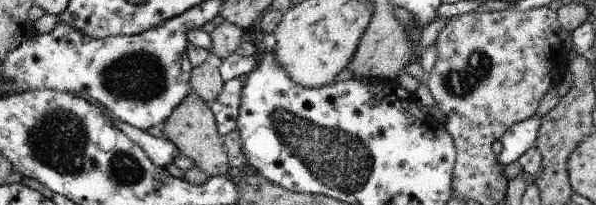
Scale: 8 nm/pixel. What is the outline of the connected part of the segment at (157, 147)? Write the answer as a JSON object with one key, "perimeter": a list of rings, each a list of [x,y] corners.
{"perimeter":[[[109,116],[109,119],[111,119],[111,123],[113,123],[115,127],[119,127],[119,131],[123,131],[123,133],[129,137],[130,141],[139,145],[157,167],[166,168],[167,165],[173,164],[173,159],[180,154],[179,149],[166,137],[152,137],[145,130],[132,127],[111,116]]]}

